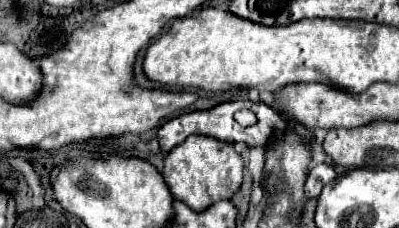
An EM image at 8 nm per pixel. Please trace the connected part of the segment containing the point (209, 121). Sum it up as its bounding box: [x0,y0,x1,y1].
[157,101,287,153]

